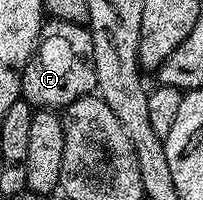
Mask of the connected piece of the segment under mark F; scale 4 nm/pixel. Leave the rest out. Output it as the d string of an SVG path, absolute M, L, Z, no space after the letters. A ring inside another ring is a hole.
M52 18L46 19L41 26L41 39L37 42L33 57L29 59L21 75L21 96L23 99L37 110L63 110L71 102L90 95L96 87L92 32L84 24Z

